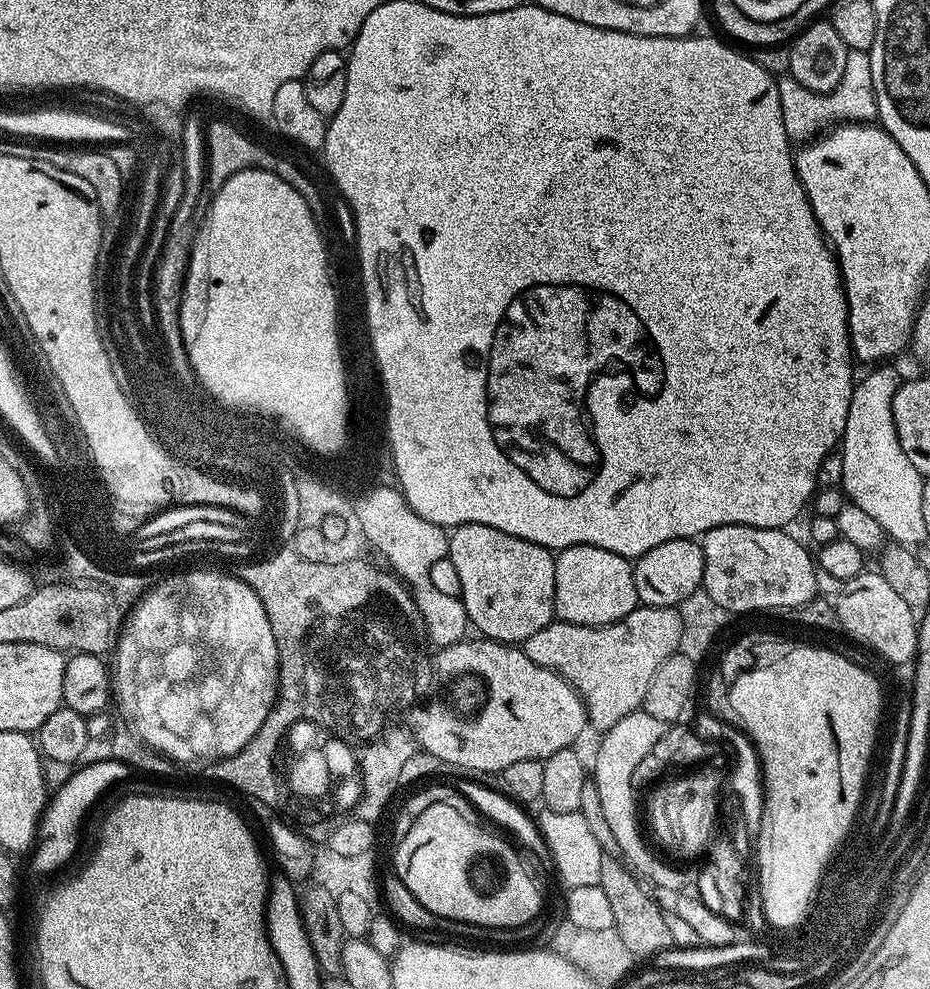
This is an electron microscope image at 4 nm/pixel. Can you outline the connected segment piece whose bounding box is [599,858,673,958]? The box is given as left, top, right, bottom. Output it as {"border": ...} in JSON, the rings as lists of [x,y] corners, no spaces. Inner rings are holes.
{"border":[[[608,858],[605,859],[602,866],[602,878],[599,885],[606,890],[606,898],[610,898],[610,907],[614,914],[612,926],[616,928],[619,937],[622,938],[623,945],[636,958],[642,958],[642,956],[655,958],[660,952],[673,947],[670,929],[667,925],[667,915],[665,910],[660,909],[644,893],[645,885],[643,883],[636,884],[635,879],[637,880],[637,877],[619,859]]]}

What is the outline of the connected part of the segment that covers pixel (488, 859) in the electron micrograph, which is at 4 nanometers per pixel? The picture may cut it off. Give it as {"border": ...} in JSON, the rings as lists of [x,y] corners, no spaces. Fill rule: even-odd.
{"border":[[[455,803],[434,804],[417,812],[396,848],[395,874],[426,910],[432,911],[442,920],[460,921],[477,929],[516,928],[519,924],[520,927],[528,925],[533,918],[541,915],[536,908],[536,895],[542,891],[541,885],[532,881],[527,866],[512,849],[514,844],[511,839],[503,840],[504,836],[499,831],[491,827],[483,828],[482,825],[467,820],[456,807]]]}

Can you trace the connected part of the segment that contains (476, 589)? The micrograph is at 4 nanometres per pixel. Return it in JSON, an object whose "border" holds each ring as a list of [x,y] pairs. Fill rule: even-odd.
{"border":[[[457,524],[448,537],[446,558],[458,570],[459,600],[465,606],[469,625],[476,627],[481,637],[520,646],[530,634],[538,634],[538,630],[553,623],[556,616],[553,549],[526,538],[514,538],[514,534],[494,530],[494,526]]]}

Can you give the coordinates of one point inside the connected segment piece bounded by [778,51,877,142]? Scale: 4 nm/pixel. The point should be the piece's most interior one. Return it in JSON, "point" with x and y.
{"point":[805,114]}

